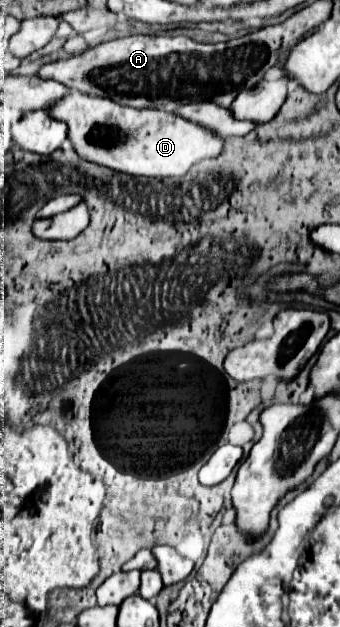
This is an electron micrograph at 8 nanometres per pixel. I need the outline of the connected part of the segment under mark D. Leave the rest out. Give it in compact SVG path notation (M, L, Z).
M71 92L51 104L49 114L69 126L67 138L81 158L133 176L183 176L195 162L215 158L223 150L223 138L173 112L137 110L111 98Z

